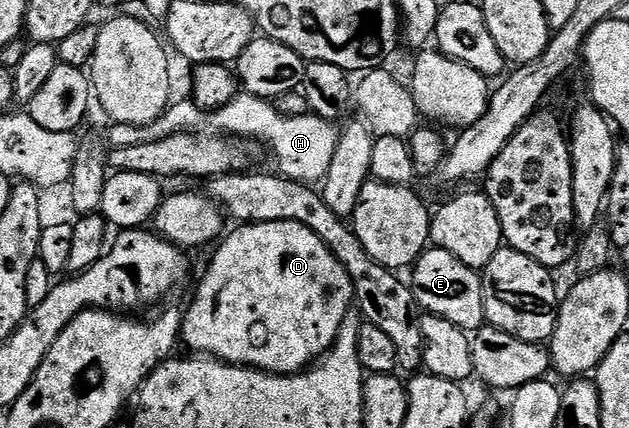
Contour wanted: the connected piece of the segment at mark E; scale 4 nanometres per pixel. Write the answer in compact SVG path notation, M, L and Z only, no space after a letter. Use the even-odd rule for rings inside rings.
M432 246L422 253L410 269L410 287L425 313L446 318L463 332L475 334L485 327L484 281L475 268L466 266L446 250Z

